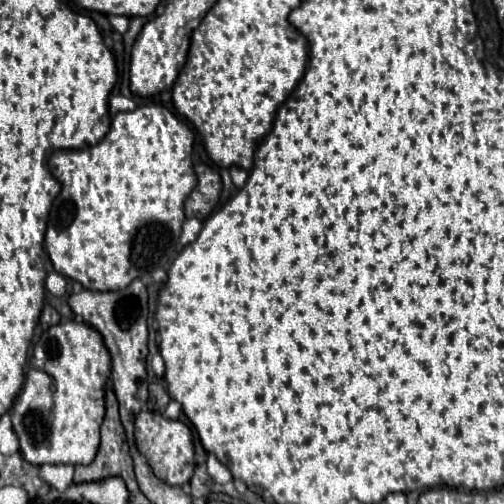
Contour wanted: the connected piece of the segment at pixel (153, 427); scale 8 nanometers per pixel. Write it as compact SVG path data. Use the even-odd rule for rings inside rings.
M145 409L135 419L135 443L137 443L139 451L147 457L155 475L159 479L163 479L165 483L183 485L191 479L193 469L195 469L195 465L193 465L195 453L193 453L193 435L185 423L165 419L163 415Z

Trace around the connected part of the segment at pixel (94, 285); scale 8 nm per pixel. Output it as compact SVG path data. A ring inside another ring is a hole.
M141 105L135 111L117 113L111 121L109 133L97 145L85 147L85 149L57 149L51 157L51 161L49 161L49 169L51 169L53 177L61 183L61 193L53 201L53 207L51 207L51 213L49 213L49 223L47 223L47 233L45 233L45 249L49 253L49 259L55 267L55 271L63 277L79 281L85 289L117 291L117 289L125 289L133 279L143 277L147 271L153 271L157 267L169 267L173 263L173 259L179 255L177 243L179 243L179 237L181 237L181 225L185 221L183 203L185 203L187 195L197 185L192 159L189 159L192 154L194 139L195 135L189 129L189 125L185 121L181 121L179 117L175 117L163 105Z

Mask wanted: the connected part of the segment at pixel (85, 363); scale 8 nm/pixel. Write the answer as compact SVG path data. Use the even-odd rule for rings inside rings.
M83 321L49 327L33 349L27 381L17 395L11 419L23 457L33 465L93 463L99 451L99 427L105 417L105 393L111 377L111 353L103 335Z

